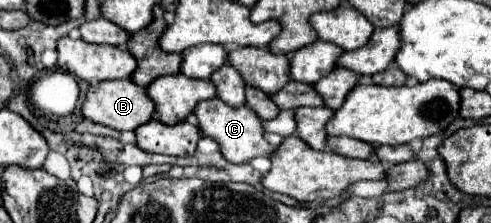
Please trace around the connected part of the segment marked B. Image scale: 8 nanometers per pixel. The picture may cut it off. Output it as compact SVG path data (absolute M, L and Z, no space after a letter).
M105 80L105 82L91 82L85 94L85 102L81 106L81 114L87 120L109 126L113 130L135 130L137 126L153 118L155 108L147 96L147 90L133 84L131 80Z

